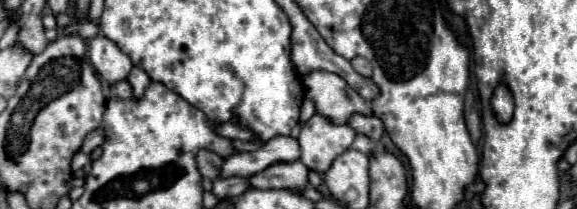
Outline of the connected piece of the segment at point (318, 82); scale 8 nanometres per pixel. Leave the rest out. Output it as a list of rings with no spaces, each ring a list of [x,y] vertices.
[[[315,70],[307,76],[303,76],[303,84],[305,84],[307,98],[315,104],[315,112],[325,116],[333,124],[347,124],[353,114],[371,114],[371,104],[365,98],[361,98],[357,94],[357,90],[353,90],[339,74],[325,72],[325,70]]]

